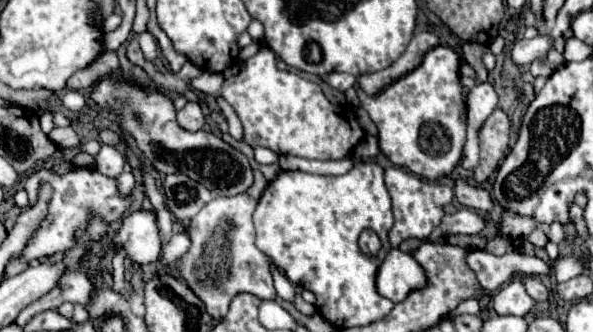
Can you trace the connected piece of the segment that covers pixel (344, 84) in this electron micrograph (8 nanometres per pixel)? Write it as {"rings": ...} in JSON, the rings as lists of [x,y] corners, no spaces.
{"rings":[[[331,73],[329,75],[329,85],[339,89],[339,91],[347,91],[349,87],[357,85],[357,77],[355,75],[347,75],[347,73]]]}

